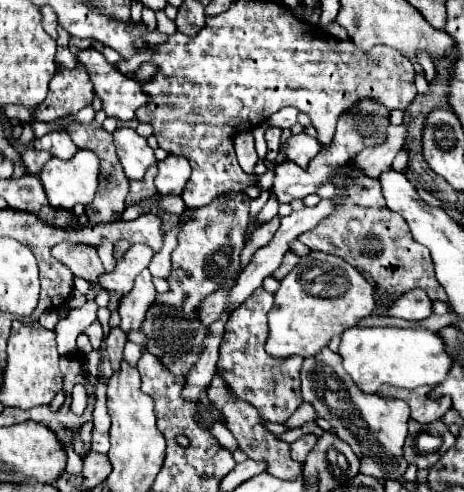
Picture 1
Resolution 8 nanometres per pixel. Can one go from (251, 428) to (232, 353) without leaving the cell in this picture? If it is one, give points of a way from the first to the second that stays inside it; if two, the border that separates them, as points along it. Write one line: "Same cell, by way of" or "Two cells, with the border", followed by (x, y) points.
Two cells, with the border (217, 374), (221, 375), (226, 385), (229, 386), (230, 391), (238, 399), (248, 402), (252, 407), (255, 407), (255, 410), (258, 410), (263, 421)

